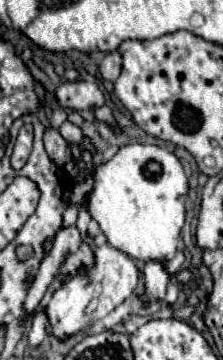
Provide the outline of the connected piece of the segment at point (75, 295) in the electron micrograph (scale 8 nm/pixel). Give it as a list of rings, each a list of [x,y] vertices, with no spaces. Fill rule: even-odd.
[[[108,243],[92,245],[92,251],[94,251],[92,269],[80,267],[68,281],[60,285],[60,289],[54,291],[52,301],[46,307],[46,313],[50,319],[50,331],[60,339],[74,335],[82,327],[114,311],[116,305],[120,305],[126,297],[132,295],[132,291],[140,281],[138,267],[126,253],[110,247]]]

